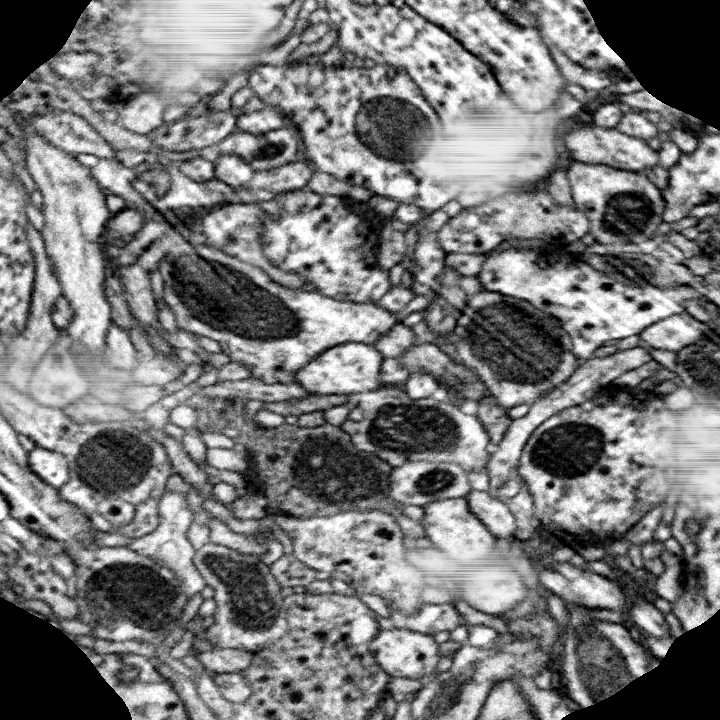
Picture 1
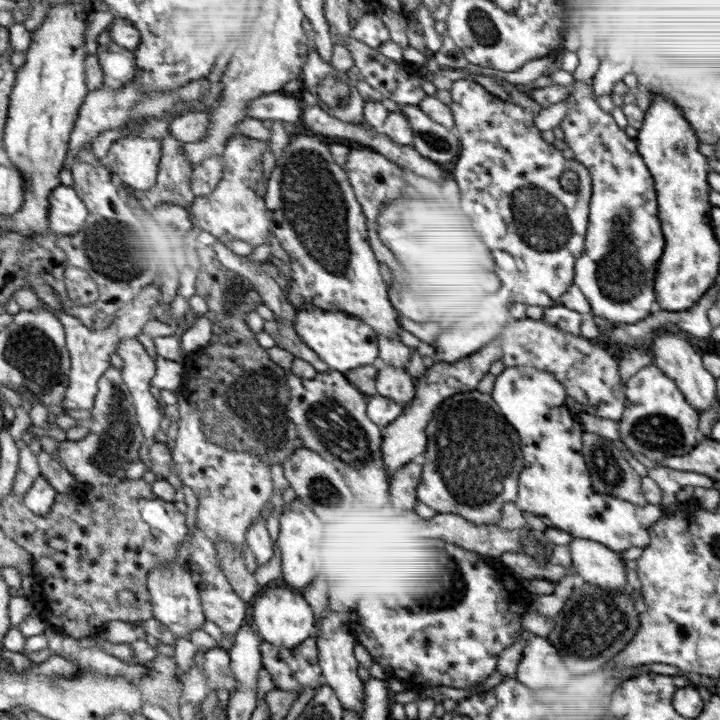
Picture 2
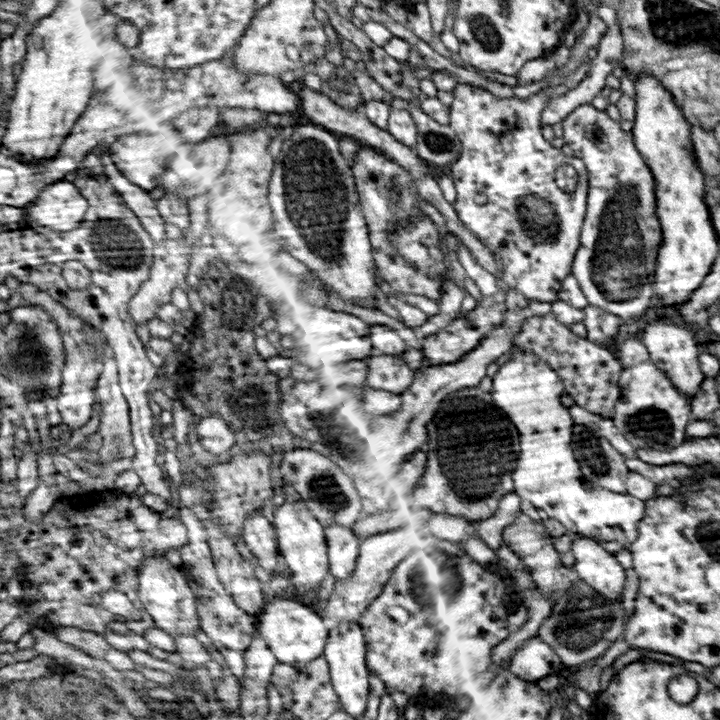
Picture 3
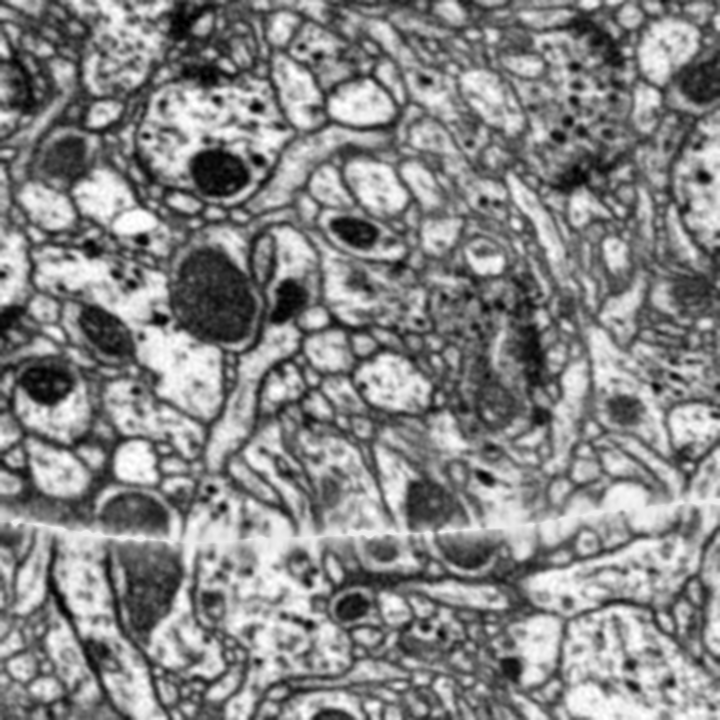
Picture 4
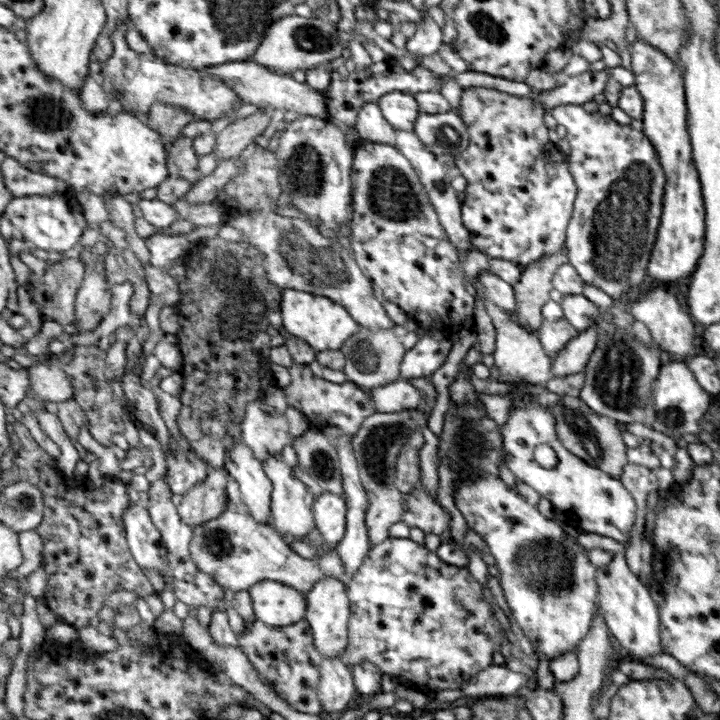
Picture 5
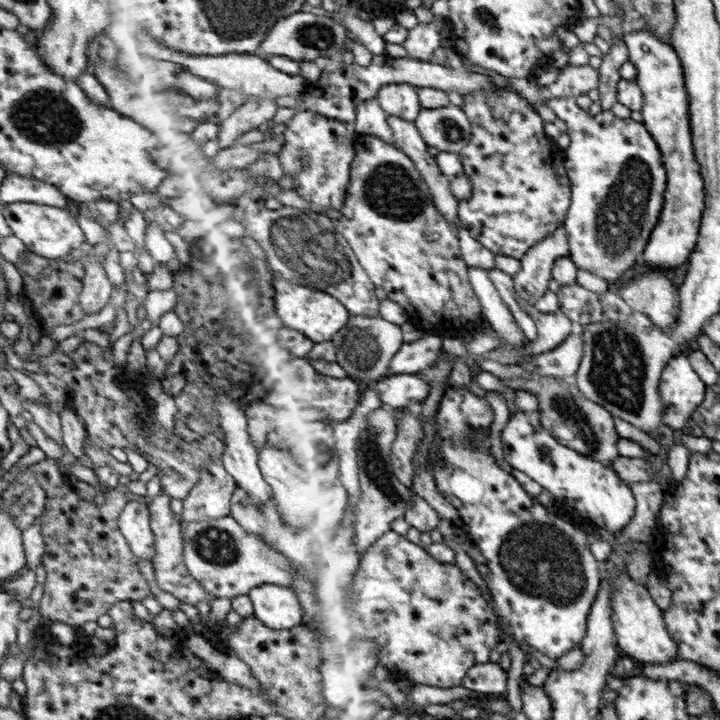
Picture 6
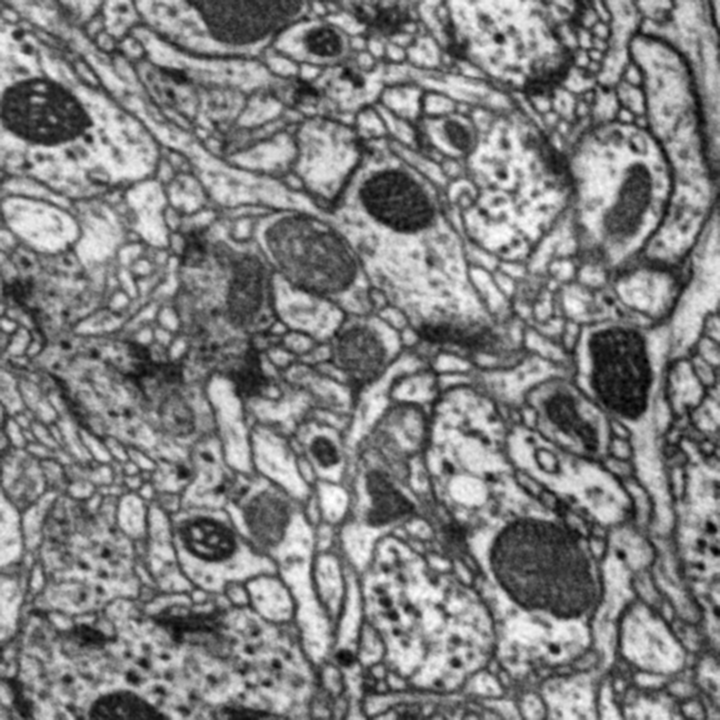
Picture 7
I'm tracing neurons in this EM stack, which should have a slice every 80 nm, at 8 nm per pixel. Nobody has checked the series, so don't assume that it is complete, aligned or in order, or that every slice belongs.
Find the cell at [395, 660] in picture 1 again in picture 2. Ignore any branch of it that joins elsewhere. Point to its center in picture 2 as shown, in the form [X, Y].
[178, 603]

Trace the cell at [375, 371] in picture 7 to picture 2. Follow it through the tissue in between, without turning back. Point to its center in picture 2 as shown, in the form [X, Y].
[395, 383]

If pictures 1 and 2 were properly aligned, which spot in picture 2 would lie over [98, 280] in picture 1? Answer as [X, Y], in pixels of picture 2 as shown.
[234, 131]

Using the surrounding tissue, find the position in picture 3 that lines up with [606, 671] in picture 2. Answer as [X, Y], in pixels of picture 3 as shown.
[602, 660]

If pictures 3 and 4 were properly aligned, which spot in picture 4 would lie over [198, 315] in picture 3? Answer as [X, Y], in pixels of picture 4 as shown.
[524, 374]

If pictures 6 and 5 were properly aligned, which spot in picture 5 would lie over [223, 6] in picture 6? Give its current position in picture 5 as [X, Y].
[225, 11]

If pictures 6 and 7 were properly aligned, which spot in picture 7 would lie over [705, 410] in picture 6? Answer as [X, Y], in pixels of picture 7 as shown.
[707, 415]

